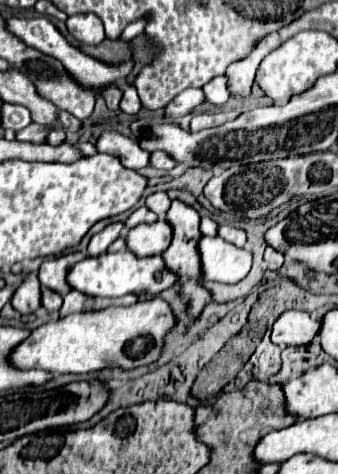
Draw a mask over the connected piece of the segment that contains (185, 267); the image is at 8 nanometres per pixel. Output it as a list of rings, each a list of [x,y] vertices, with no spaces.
[[[173,201],[165,219],[173,225],[173,241],[163,253],[163,261],[179,277],[189,277],[195,273],[195,265],[199,265],[199,213],[181,201]]]

